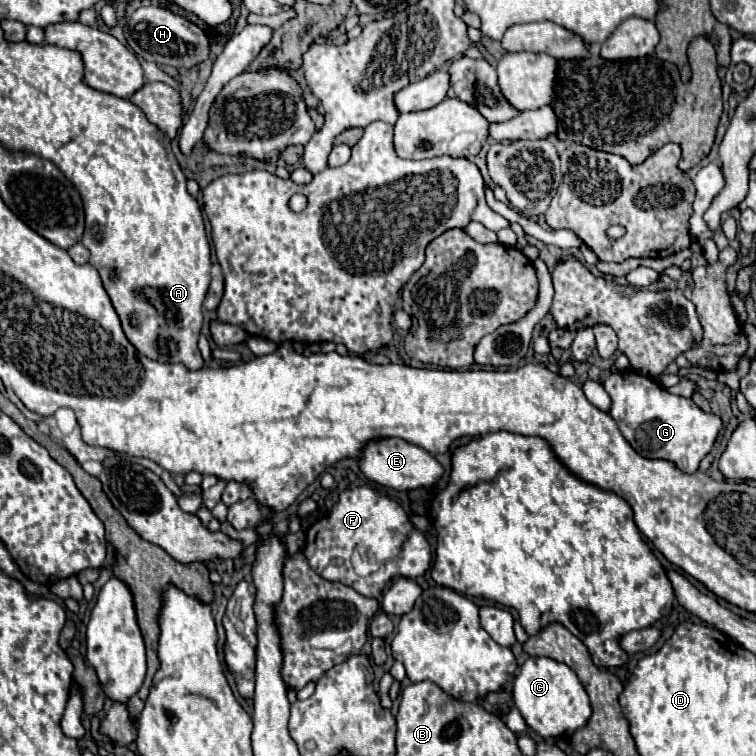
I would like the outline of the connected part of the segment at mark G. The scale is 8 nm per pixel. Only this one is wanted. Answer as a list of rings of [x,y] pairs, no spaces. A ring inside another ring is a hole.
[[[632,369],[610,373],[604,389],[612,397],[610,415],[618,423],[624,439],[648,459],[668,459],[680,471],[694,473],[706,453],[710,453],[722,421],[714,413],[704,413],[692,399],[668,393],[656,379],[648,379]]]

